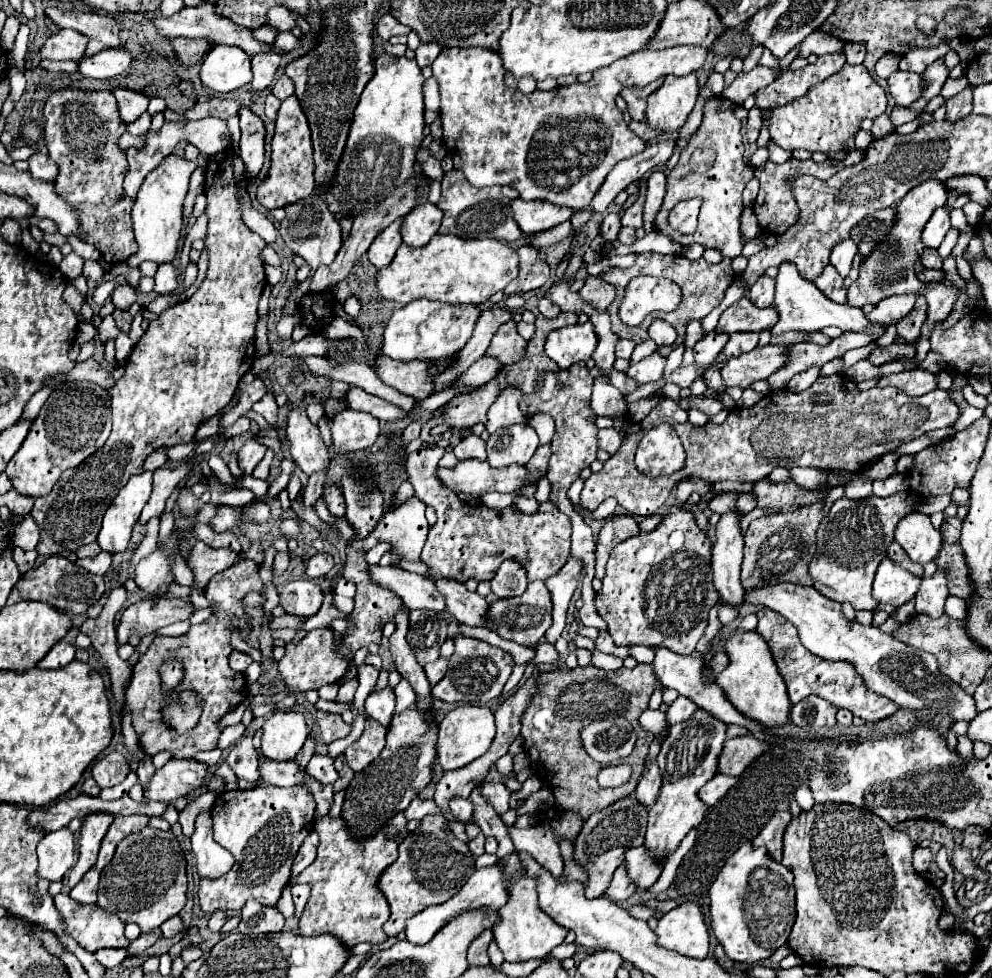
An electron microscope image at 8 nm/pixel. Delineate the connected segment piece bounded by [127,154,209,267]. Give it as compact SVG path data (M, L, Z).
M202 154L195 161L187 161L177 155L167 155L161 161L161 165L147 175L145 183L141 185L137 193L135 207L133 207L133 231L135 231L139 249L133 257L129 257L127 265L133 267L143 261L155 261L161 265L161 263L171 263L177 257L177 241L181 237L181 225L183 225L181 209L183 209L183 199L187 195L187 187L189 187L189 177L196 167L199 165L203 167L208 158Z

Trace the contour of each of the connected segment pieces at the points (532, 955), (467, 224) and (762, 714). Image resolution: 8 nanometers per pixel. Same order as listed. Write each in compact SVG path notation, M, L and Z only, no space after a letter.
M503 873L509 881L507 891L509 891L509 901L507 905L499 911L499 921L497 927L493 927L495 943L505 955L505 961L529 961L529 959L539 959L545 957L553 947L561 945L567 931L557 925L547 913L541 911L539 899L537 899L537 879L529 877L527 873L517 875L513 881L507 873Z
M453 169L445 173L441 181L441 199L437 207L443 211L443 223L439 227L439 233L443 235L455 235L461 239L483 239L493 237L501 241L515 241L521 237L521 229L517 227L511 211L511 201L519 197L519 193L513 187L473 187L465 179L465 175L459 169Z
M735 629L729 639L725 641L725 653L729 657L729 663L725 671L717 675L719 687L727 693L729 701L747 717L759 721L767 729L783 727L787 723L791 701L787 697L787 687L783 677L777 671L777 665L773 661L771 649L767 641L757 635L755 631L741 631Z

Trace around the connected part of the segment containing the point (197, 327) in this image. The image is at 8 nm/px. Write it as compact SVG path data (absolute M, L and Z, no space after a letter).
M221 151L209 159L205 169L205 195L207 195L207 217L209 231L205 247L209 251L209 269L201 287L191 299L163 311L135 345L133 353L125 363L125 375L115 383L111 393L113 411L113 431L107 443L89 455L81 465L65 471L55 483L49 495L37 497L33 505L33 519L41 527L41 539L37 545L39 555L53 555L59 551L75 551L81 545L89 545L97 539L101 529L101 517L117 495L117 489L129 481L131 475L143 473L143 461L159 447L169 447L177 443L189 443L195 439L197 427L209 417L217 415L237 391L241 377L251 369L255 359L255 323L257 323L257 303L265 287L265 271L259 261L259 251L265 241L253 233L241 219L241 207L235 195L233 183L233 159L231 151Z

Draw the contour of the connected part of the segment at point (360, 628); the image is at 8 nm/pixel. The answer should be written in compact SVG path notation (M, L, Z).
M349 539L347 547L345 547L345 551L347 551L347 563L345 563L345 569L343 569L343 577L355 581L355 585L357 585L355 609L351 613L351 617L353 617L353 621L355 621L357 627L349 627L347 635L343 637L343 643L347 647L351 647L351 651L355 653L357 649L361 649L361 647L365 647L369 643L381 643L381 629L383 629L383 625L387 621L393 621L395 613L403 607L403 601L391 589L385 589L385 587L381 587L381 585L377 585L377 583L371 581L369 569L367 569L369 563L365 561L365 553L363 551L353 551L355 547L351 547L351 541L353 539Z

